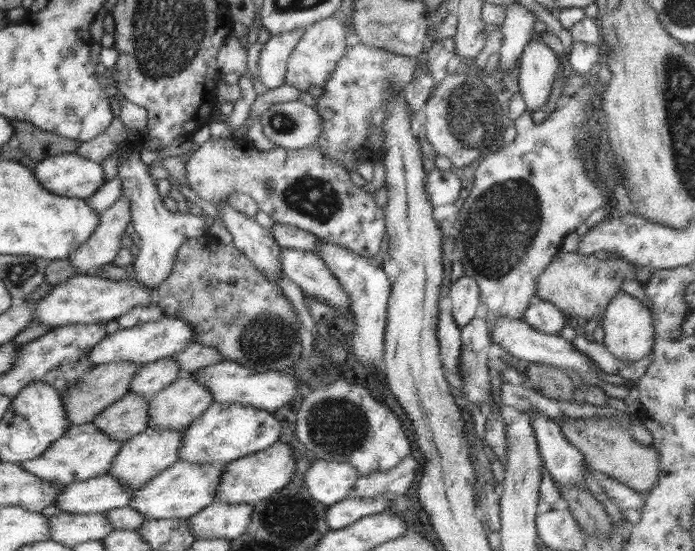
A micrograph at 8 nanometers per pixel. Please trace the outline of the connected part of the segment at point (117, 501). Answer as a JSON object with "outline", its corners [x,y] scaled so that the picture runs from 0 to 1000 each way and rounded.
{"outline":[[[144,862],[125,873],[102,875],[86,880],[86,900],[81,904],[81,920],[89,929],[121,933],[124,929],[150,931],[164,922],[187,915],[196,887],[176,880],[170,866]]]}

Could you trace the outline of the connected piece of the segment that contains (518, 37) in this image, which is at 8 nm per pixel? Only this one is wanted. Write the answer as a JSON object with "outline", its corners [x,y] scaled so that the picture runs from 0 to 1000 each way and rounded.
{"outline":[[[734,7],[728,11],[725,40],[717,47],[724,60],[725,80],[719,87],[719,129],[737,129],[737,118],[745,114],[745,105],[760,83],[768,60],[768,42],[774,33],[750,7]]]}

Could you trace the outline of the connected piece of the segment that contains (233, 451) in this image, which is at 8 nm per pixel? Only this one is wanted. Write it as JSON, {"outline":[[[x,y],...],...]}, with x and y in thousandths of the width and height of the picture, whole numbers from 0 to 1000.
{"outline":[[[308,728],[276,770],[262,782],[262,837],[276,840],[327,842],[331,837],[380,817],[403,797],[406,770],[397,753],[380,742],[348,731]]]}

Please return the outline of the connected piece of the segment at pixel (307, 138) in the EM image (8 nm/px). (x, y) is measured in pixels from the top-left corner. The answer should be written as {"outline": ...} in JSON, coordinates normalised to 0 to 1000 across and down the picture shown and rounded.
{"outline":[[[432,181],[400,185],[373,214],[377,241],[396,263],[432,272],[458,258],[463,243],[463,209]]]}

